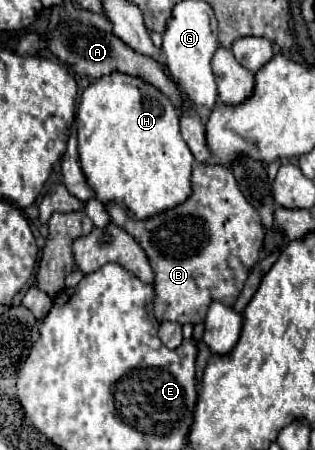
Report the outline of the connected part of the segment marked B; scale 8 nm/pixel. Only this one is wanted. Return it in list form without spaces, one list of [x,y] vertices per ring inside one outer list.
[[[211,163],[197,165],[193,169],[191,181],[193,181],[193,195],[185,203],[181,203],[173,209],[167,209],[163,213],[157,213],[153,217],[147,217],[147,219],[133,219],[129,215],[129,211],[125,211],[115,201],[103,203],[111,221],[115,225],[121,225],[121,229],[125,229],[143,247],[143,251],[149,257],[151,269],[155,273],[153,313],[155,313],[157,321],[173,321],[173,323],[181,323],[181,325],[203,323],[207,317],[209,303],[213,299],[221,301],[225,305],[233,305],[237,301],[237,297],[241,295],[243,285],[249,277],[251,267],[259,259],[259,251],[261,251],[263,237],[265,237],[259,213],[245,201],[243,193],[237,189],[237,181],[233,181],[233,173],[229,167],[211,165]]]

